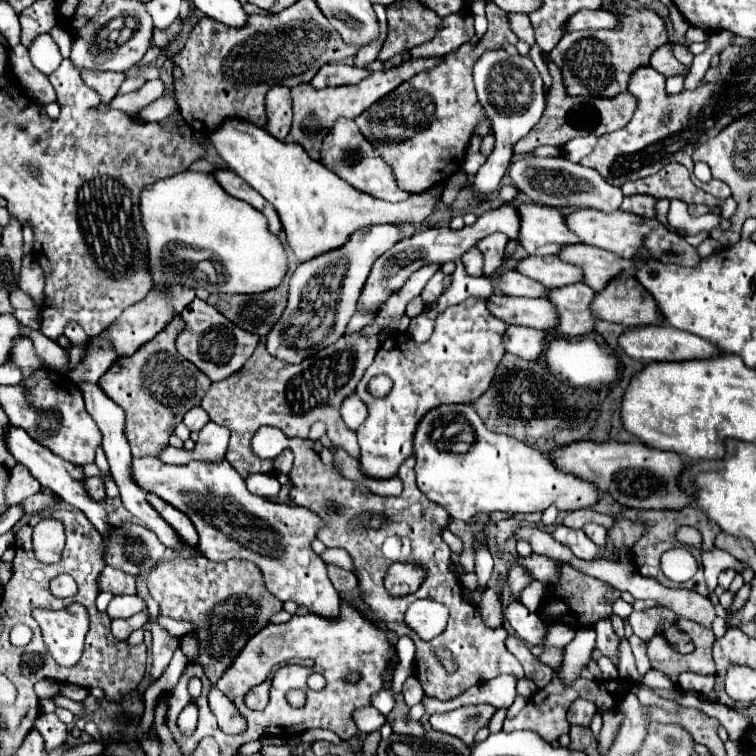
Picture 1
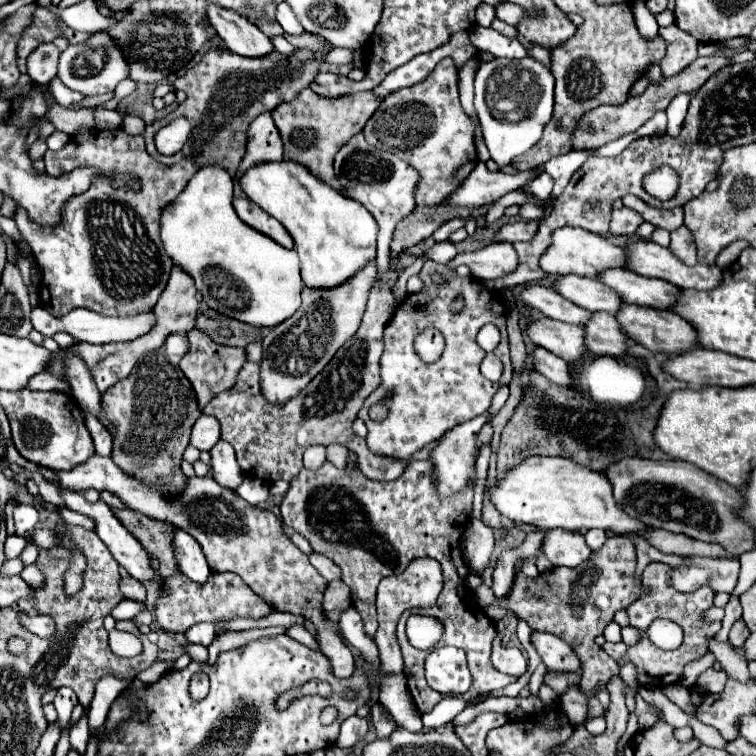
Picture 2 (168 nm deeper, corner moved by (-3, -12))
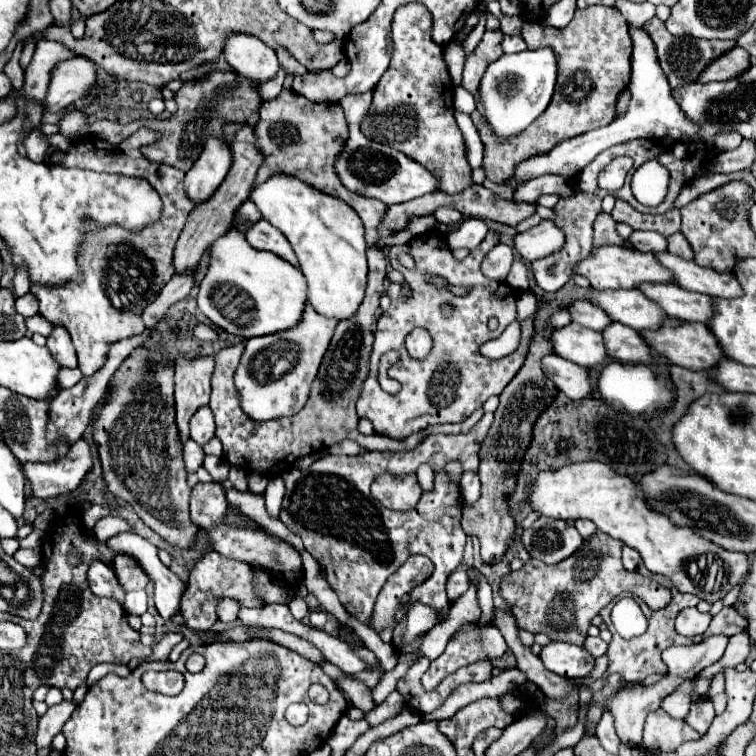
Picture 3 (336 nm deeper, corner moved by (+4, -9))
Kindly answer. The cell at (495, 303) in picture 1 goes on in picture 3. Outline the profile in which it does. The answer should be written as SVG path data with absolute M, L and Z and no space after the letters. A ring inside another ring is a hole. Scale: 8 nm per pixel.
M570 323L562 329L554 329L550 333L550 341L556 355L582 367L600 365L608 357L602 343L602 335L578 323Z

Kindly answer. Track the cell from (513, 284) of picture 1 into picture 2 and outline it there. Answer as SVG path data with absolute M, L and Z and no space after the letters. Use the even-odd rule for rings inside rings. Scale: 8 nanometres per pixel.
M527 286L521 292L521 302L537 312L541 312L547 318L569 322L569 324L587 324L591 320L591 312L565 300L555 290L549 290L545 286Z

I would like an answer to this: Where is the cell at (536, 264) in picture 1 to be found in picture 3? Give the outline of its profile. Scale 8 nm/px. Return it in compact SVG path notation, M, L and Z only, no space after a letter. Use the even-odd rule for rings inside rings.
M588 289L588 301L600 305L614 321L620 321L636 331L658 329L666 313L638 289Z

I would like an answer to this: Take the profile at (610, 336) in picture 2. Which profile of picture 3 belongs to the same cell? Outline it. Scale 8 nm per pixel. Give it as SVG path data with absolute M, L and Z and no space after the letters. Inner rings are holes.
M612 323L602 333L604 347L608 349L608 355L612 359L618 359L622 363L648 363L650 361L650 347L644 343L638 331L632 327Z

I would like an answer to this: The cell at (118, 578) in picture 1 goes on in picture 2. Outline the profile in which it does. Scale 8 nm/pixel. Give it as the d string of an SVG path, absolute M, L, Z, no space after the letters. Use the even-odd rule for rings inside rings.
M121 578L121 592L125 594L125 598L137 600L137 602L145 602L145 586L135 580L135 578Z

